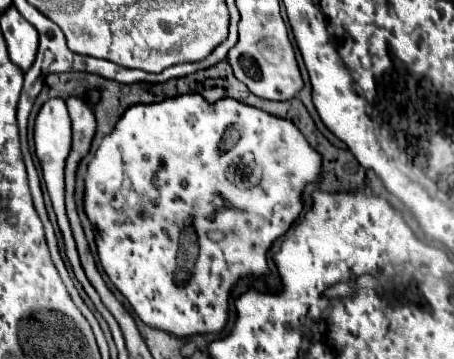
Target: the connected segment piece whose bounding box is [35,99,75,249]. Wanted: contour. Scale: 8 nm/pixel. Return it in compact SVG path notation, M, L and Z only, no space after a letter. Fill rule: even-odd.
M49 99L37 119L35 119L35 153L41 161L41 169L43 169L43 179L47 183L47 191L51 195L53 201L53 209L57 213L57 223L59 229L63 233L63 239L67 241L67 245L73 249L73 233L69 227L69 219L67 219L67 211L65 211L65 193L63 193L63 169L65 169L65 161L67 161L67 153L71 151L71 119L65 107L63 99Z

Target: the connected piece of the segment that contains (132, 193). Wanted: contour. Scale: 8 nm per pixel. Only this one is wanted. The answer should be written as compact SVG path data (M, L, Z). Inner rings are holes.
M197 93L181 95L153 105L133 105L123 113L123 117L117 121L115 131L103 139L95 159L87 167L85 211L91 219L99 259L105 273L127 297L143 323L169 331L175 337L217 333L227 323L227 299L237 277L247 273L263 275L269 271L265 253L269 251L273 241L281 237L299 217L301 191L307 183L317 181L319 173L319 153L311 149L311 145L291 121L273 117L261 109L243 105L233 99L207 103ZM183 165L187 165L185 169L195 169L195 173L191 173L191 220L197 243L197 257L193 259L193 267L187 267L191 263L185 263L183 259L181 241L185 229L167 225L163 221L167 207L171 209L175 203L173 195L169 195L165 191L165 185L161 185L159 171L169 173L169 177L179 185L179 175L171 175L171 171L167 169L183 169ZM159 195L165 195L161 197L165 199L165 205L157 201ZM141 225L145 225L145 231L139 231Z

